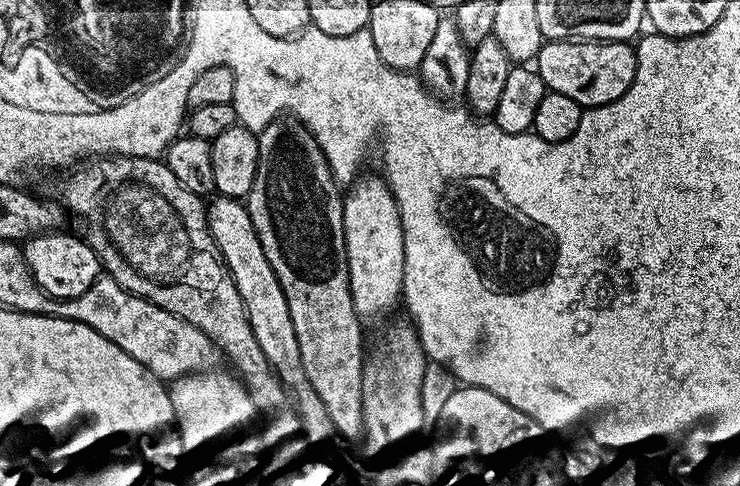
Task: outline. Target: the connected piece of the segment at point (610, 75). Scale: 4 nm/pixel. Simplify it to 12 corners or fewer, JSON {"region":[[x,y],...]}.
{"region":[[549,40],[534,61],[549,92],[597,108],[626,94],[636,49]]}

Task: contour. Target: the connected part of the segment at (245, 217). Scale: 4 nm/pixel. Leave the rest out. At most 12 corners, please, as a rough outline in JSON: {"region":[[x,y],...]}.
{"region":[[241,201],[208,231],[302,436],[336,431],[302,367],[290,308]]}

